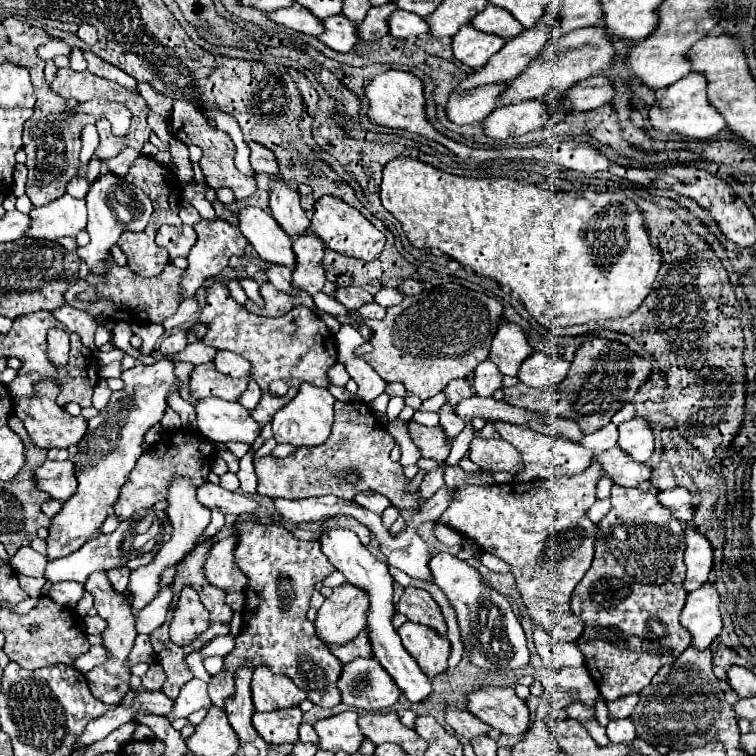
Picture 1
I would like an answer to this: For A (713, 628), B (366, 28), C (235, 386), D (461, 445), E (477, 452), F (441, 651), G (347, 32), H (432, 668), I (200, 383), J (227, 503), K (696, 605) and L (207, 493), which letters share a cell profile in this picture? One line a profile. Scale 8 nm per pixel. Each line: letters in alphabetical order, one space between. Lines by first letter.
A K
B
C I
D
E
F H
G
J L

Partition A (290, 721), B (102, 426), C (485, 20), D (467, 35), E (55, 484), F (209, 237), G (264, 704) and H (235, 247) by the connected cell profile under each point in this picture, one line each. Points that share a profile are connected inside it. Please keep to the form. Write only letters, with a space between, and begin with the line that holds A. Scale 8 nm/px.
A
B
C
D
E
F H
G

